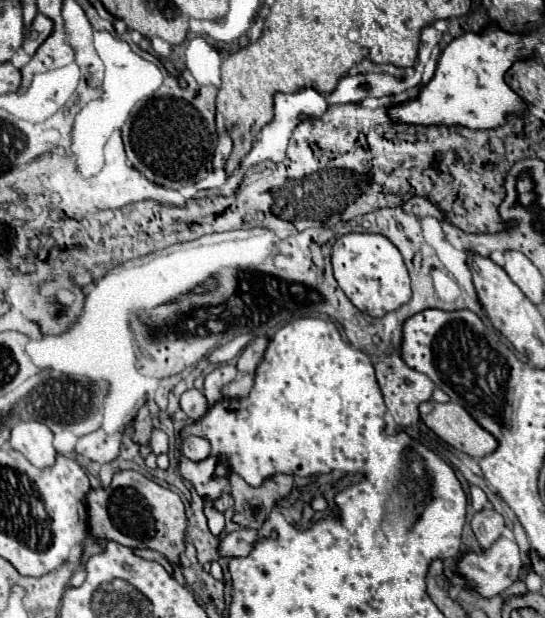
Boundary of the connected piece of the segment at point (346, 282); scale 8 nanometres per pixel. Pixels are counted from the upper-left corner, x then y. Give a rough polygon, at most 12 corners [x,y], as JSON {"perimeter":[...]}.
{"perimeter":[[384,235],[332,247],[334,279],[372,317],[408,303],[410,277]]}

